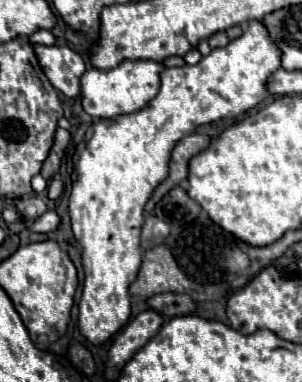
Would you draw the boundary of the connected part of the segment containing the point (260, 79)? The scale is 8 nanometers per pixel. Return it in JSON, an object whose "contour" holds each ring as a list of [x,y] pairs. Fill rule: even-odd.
{"contour":[[[253,20],[249,22],[249,28],[243,32],[243,36],[235,38],[225,48],[211,50],[195,66],[183,64],[165,68],[159,76],[159,92],[139,112],[105,118],[91,126],[91,136],[85,140],[85,148],[81,150],[75,164],[75,180],[69,196],[71,228],[77,242],[81,244],[81,264],[85,272],[79,300],[79,328],[89,342],[103,344],[115,332],[119,332],[131,316],[129,286],[137,278],[137,270],[143,258],[143,248],[139,244],[143,206],[151,198],[153,190],[165,180],[165,174],[169,174],[169,154],[173,146],[181,138],[189,136],[197,126],[221,118],[233,118],[257,106],[267,94],[267,78],[281,66],[279,56],[281,52],[271,42],[263,24],[259,20]]]}

